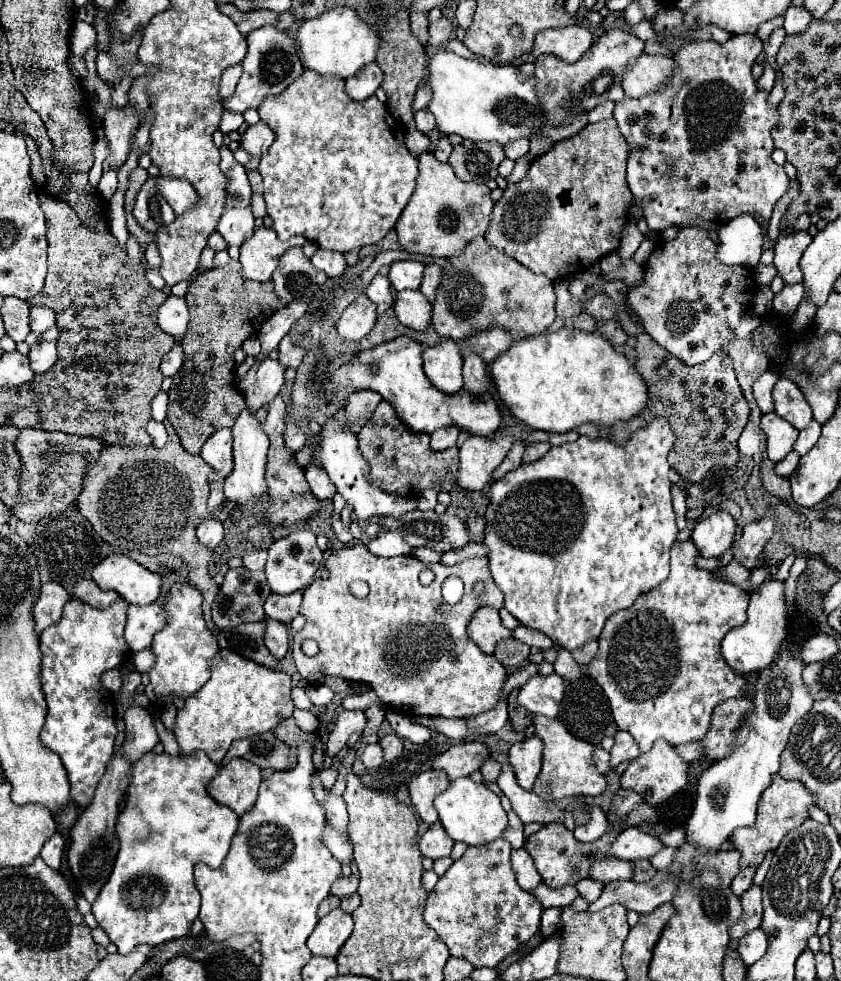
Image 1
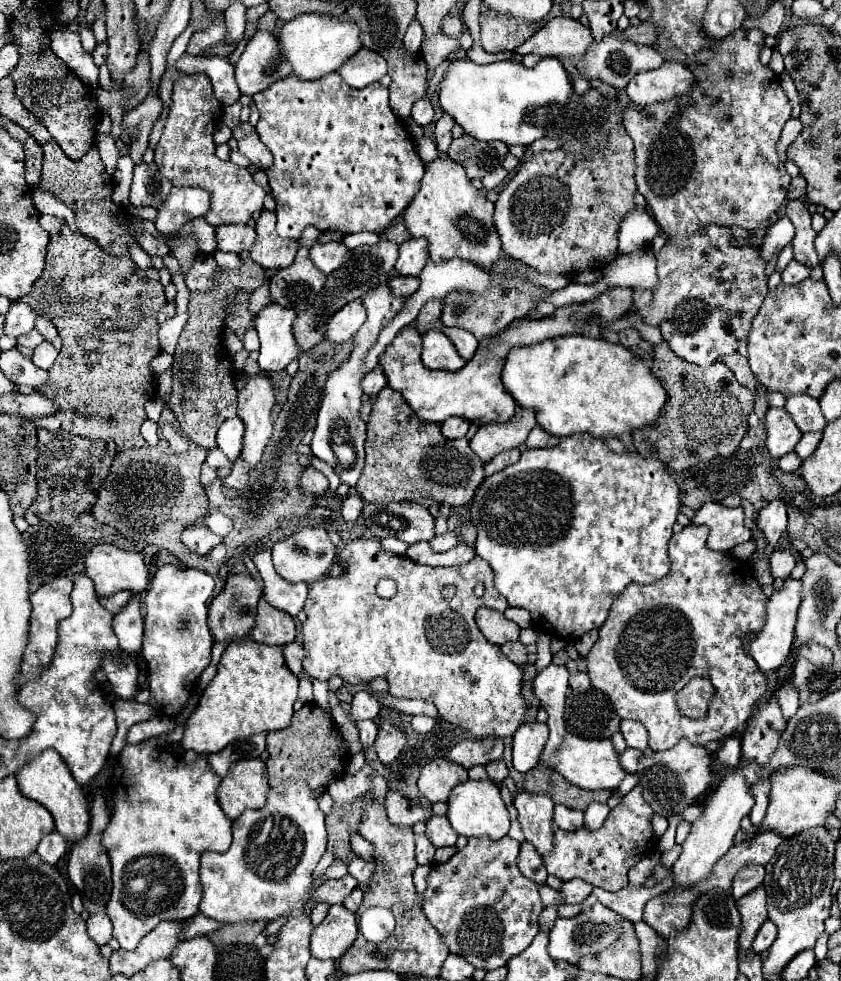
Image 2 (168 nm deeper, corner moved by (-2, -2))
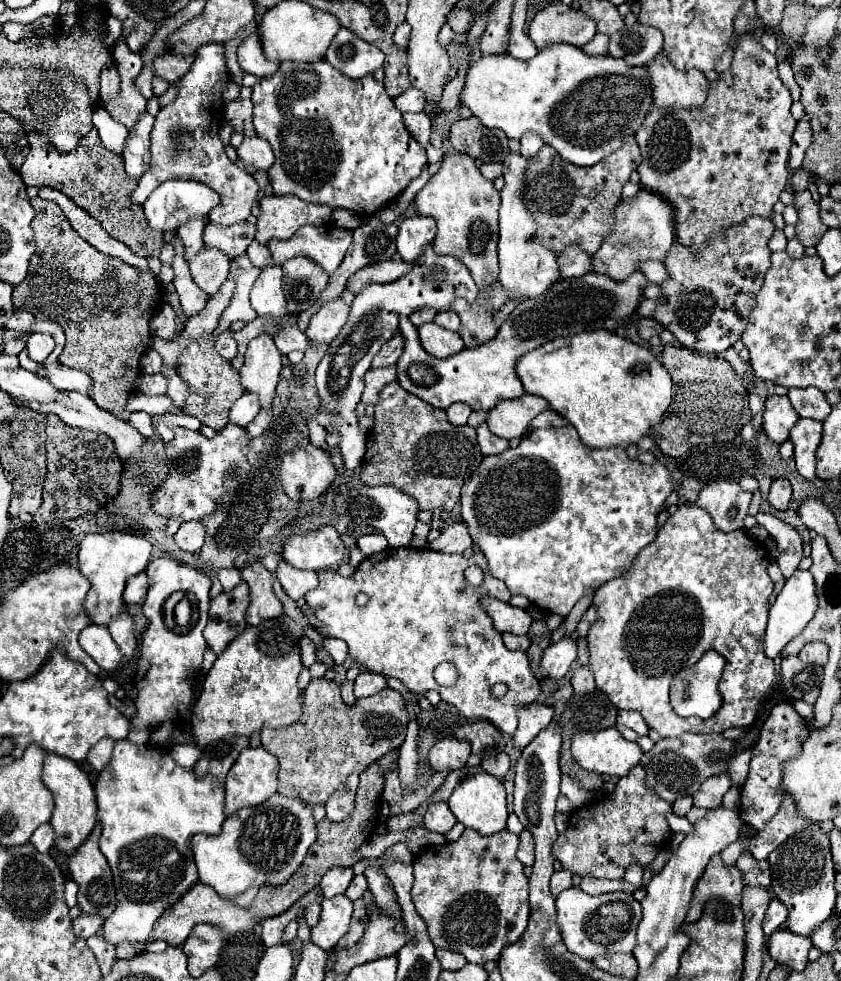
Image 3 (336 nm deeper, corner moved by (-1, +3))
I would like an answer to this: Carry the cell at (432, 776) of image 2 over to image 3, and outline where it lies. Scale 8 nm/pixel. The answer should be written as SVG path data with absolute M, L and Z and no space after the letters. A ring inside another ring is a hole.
M451 736L451 738L439 740L429 750L429 764L435 770L457 770L465 766L469 754L471 754L471 742L457 740L455 736Z

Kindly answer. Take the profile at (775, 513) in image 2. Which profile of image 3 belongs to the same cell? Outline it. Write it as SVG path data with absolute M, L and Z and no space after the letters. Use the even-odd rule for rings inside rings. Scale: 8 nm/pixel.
M777 478L771 484L771 492L769 492L769 504L775 510L787 510L787 504L791 500L791 484L787 478Z

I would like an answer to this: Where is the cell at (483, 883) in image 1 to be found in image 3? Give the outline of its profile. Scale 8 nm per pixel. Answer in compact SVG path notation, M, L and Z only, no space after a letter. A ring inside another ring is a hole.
M465 828L465 832L455 842L445 844L429 844L413 862L413 888L411 898L419 912L419 916L425 920L429 938L435 944L435 948L447 948L453 952L463 954L473 964L485 964L489 960L497 960L503 946L517 942L519 936L527 928L529 920L529 882L523 874L523 864L517 860L517 834L511 834L509 830L495 832L491 836L481 836L471 828Z

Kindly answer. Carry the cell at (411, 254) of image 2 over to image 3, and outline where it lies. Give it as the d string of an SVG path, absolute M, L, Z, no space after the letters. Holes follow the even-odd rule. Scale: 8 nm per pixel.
M413 214L411 218L403 218L399 222L397 252L405 262L413 264L415 258L421 254L423 246L435 238L435 232L437 232L437 226L431 216Z

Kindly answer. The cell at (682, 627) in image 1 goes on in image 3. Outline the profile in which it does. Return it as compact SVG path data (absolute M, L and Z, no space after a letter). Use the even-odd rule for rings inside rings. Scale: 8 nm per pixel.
M681 504L677 512L667 518L655 542L639 552L629 572L605 582L593 598L599 618L587 634L587 642L589 670L595 676L597 688L605 692L617 708L637 710L647 726L657 730L663 738L683 732L723 732L733 726L747 728L757 716L761 698L771 690L775 680L773 660L763 654L769 596L773 592L773 582L767 574L769 564L771 560L765 546L755 542L745 530L721 532L703 508ZM707 650L715 650L727 660L718 685L723 704L709 722L695 716L681 718L669 704L669 680L681 668L697 662Z

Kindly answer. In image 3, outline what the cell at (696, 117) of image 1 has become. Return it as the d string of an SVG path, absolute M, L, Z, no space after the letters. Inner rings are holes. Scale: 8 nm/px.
M745 34L737 40L731 68L723 72L717 82L711 82L707 102L701 108L653 108L651 114L647 114L643 126L635 134L643 154L643 162L637 170L645 188L659 192L675 206L677 238L683 246L697 246L703 238L709 240L711 222L723 228L741 224L747 216L769 218L773 214L773 204L779 200L789 178L787 156L797 124L789 112L791 104L791 94L779 80L775 56L767 52L753 34Z

